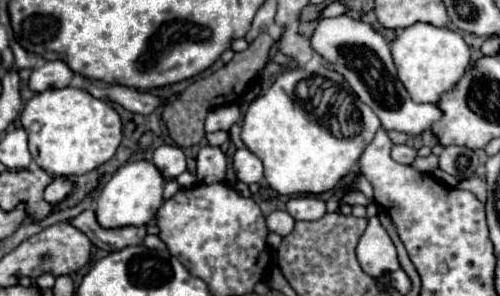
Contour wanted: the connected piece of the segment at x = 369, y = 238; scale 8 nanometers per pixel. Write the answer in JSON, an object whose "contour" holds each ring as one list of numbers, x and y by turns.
{"contour":[[378,217,368,219,368,227,356,245,356,257,360,267,374,279,378,279,384,269,400,269,394,243]]}

